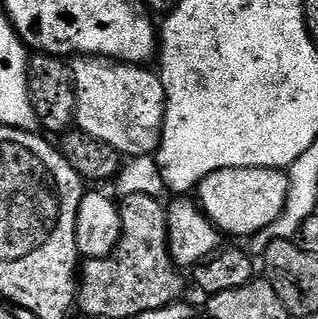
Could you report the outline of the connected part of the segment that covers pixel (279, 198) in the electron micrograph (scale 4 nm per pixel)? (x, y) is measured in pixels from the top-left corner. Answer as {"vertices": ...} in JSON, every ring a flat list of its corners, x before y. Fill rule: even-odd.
{"vertices":[[226,169,225,171,213,171,197,186,197,200,199,208,214,223,220,234,232,233,235,237,250,239,263,228,269,227,285,211,286,200,289,199,289,183,288,174,281,169]]}

